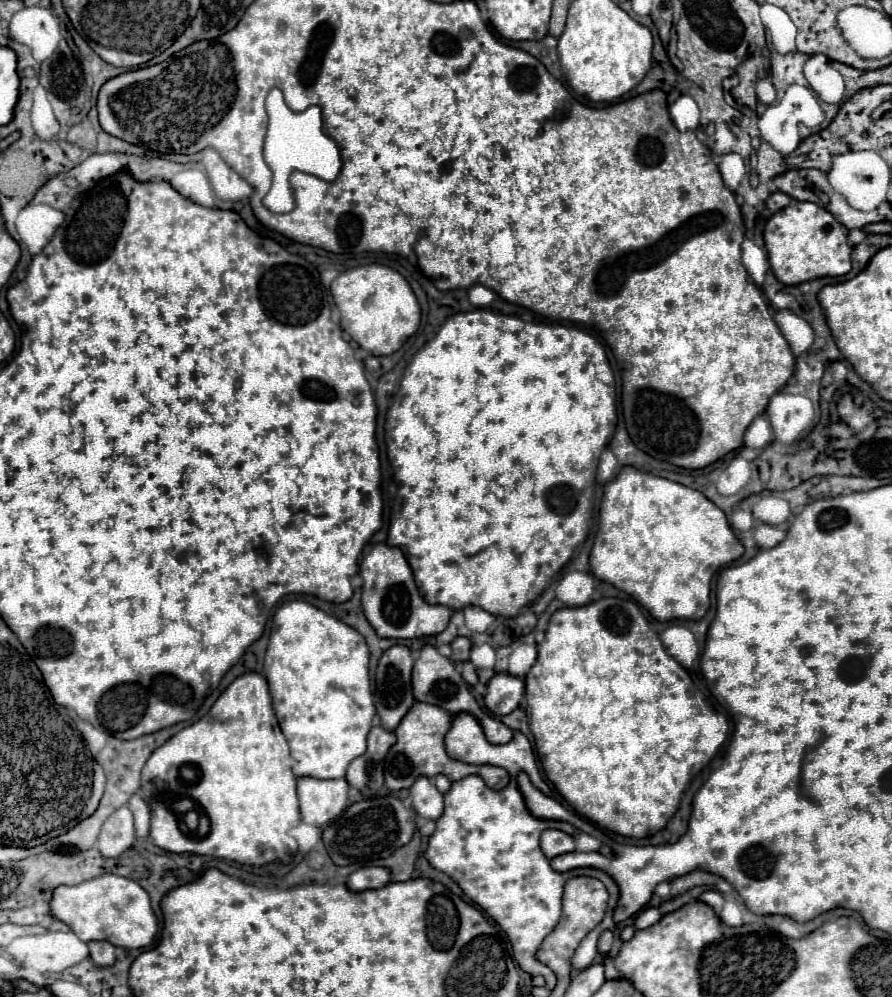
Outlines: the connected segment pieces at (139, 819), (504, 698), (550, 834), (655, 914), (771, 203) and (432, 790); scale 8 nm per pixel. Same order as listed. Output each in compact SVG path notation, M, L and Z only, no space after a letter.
M134 794L134 796L128 800L128 808L130 808L132 814L134 814L136 834L138 834L138 836L148 836L148 826L150 826L150 808L148 808L148 804L146 804L138 794Z
M496 674L488 682L488 694L484 698L486 708L496 716L506 716L518 708L524 696L524 682L510 674Z
M544 830L540 836L540 848L546 854L546 858L552 860L560 854L574 852L574 838L560 830Z
M644 908L638 916L636 916L636 920L634 920L634 928L636 930L642 930L642 928L648 928L648 926L652 926L652 924L656 924L658 920L660 920L660 910L658 908Z
M774 192L768 200L766 200L766 206L772 210L772 212L778 212L782 210L784 206L790 204L790 196L788 194L782 194L782 192Z
M422 776L414 782L414 786L410 788L410 794L412 794L412 808L420 814L420 816L426 816L430 820L438 820L442 810L444 810L444 800L442 800L442 794L438 792L436 784Z

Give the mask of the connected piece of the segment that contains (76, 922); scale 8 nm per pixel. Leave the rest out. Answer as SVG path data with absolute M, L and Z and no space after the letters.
M104 874L78 886L58 886L50 898L50 914L68 924L84 942L106 940L122 948L144 948L158 932L146 890L134 880L116 874Z

